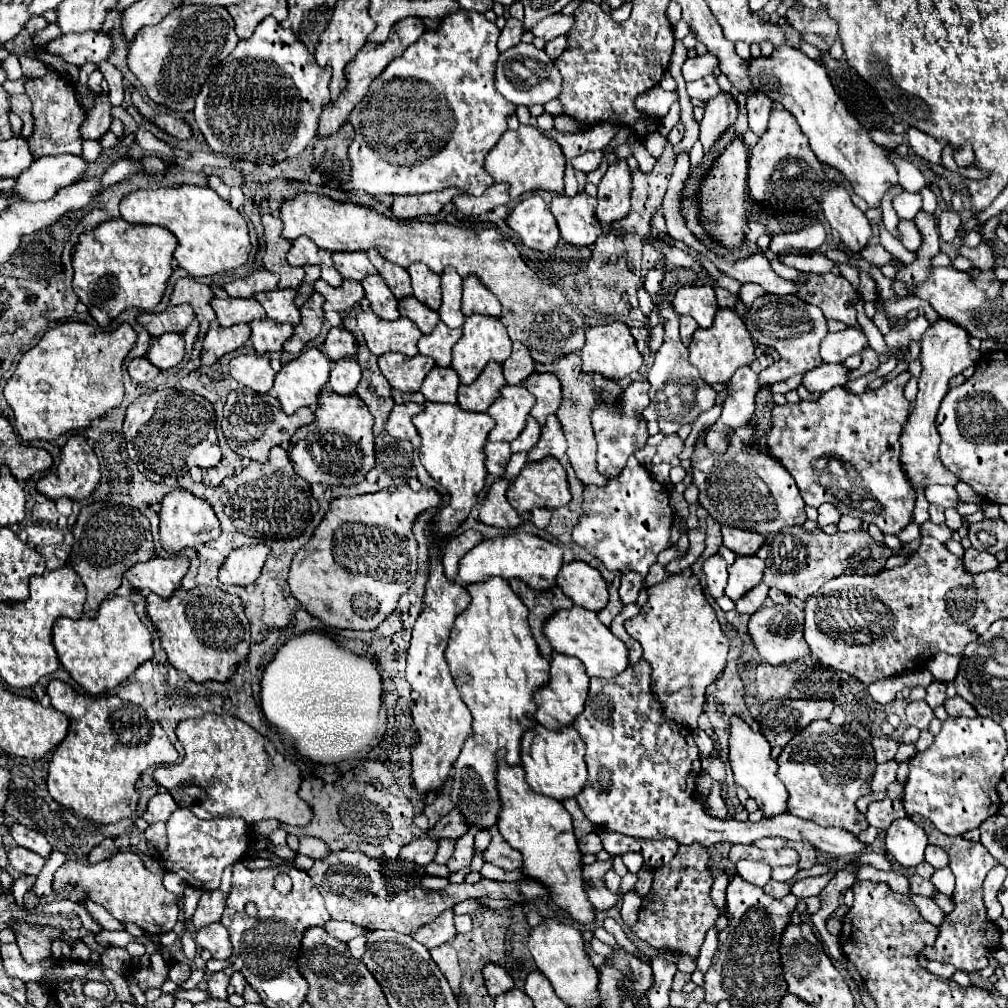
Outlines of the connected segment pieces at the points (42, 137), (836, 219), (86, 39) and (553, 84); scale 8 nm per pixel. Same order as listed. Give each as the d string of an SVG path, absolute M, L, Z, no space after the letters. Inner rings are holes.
M47 66L47 74L43 78L27 78L25 94L33 104L33 134L27 138L33 156L57 156L57 154L82 154L82 137L79 126L85 120L85 112L77 100L75 84L67 78L61 78L53 66Z
M829 182L825 194L821 196L821 210L833 230L839 232L841 242L851 250L859 252L867 246L867 240L873 236L867 216L851 202L845 186Z
M101 30L101 34L63 34L47 44L47 52L59 54L65 62L75 66L83 66L87 62L99 64L113 52L113 38L105 30Z
M519 42L517 46L499 54L497 60L497 76L495 76L497 90L515 106L533 106L533 104L547 104L549 100L557 100L561 94L561 72L555 66L555 60L547 56L545 50L535 48L533 44Z

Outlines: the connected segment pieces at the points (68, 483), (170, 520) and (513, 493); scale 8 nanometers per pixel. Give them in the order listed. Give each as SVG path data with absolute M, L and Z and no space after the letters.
M71 436L61 448L61 462L57 472L49 472L37 482L37 490L51 500L67 496L83 500L93 494L99 482L99 460L85 436Z
M173 490L169 492L163 500L161 500L161 510L159 510L159 518L161 518L161 546L169 552L181 552L185 548L197 548L209 540L219 538L221 528L219 528L219 520L211 508L211 504L203 498L197 498L195 494L191 494L189 490Z
M543 458L539 462L527 462L509 486L507 500L521 514L533 508L553 510L569 504L569 482L559 460Z

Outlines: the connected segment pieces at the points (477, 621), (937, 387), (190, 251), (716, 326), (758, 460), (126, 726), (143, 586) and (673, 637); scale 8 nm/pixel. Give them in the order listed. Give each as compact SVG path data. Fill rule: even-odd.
M487 578L465 588L471 602L455 618L445 658L459 694L473 714L473 734L465 740L453 766L451 798L467 822L477 828L491 828L497 824L499 814L495 752L505 750L507 764L521 762L521 736L537 722L533 690L549 680L549 662L537 650L525 618L525 604L511 590L509 582Z
M937 318L935 324L931 324L927 328L927 332L923 334L921 340L921 364L923 364L923 372L919 378L919 394L913 406L913 412L909 414L909 420L903 428L901 434L901 462L903 468L907 472L907 478L911 478L911 482L915 486L923 484L957 484L957 478L943 468L941 460L939 460L939 432L935 428L935 416L939 410L941 400L945 398L947 390L949 390L949 380L953 376L957 376L959 372L963 372L969 366L976 366L981 359L979 350L973 350L969 344L969 332L961 326L957 326L955 322L949 322L947 318Z
M181 184L175 188L137 190L121 200L121 218L133 224L157 224L177 236L175 258L189 276L201 278L239 268L247 262L251 242L243 216L209 186Z
M721 308L715 314L711 328L697 328L689 344L689 362L699 370L701 378L707 384L727 384L733 376L733 370L747 366L755 360L755 344L743 324L743 320L729 308Z
M755 418L729 432L729 446L725 454L713 454L705 446L705 430L699 434L691 454L693 484L699 488L699 504L721 526L745 528L759 534L803 524L807 520L805 502L793 482L793 476L789 476L785 466L781 466L777 458L769 454L767 446L753 444L753 434Z
M51 680L47 686L47 694L51 698L51 706L69 718L67 738L63 738L63 742L55 746L49 760L47 788L53 800L73 812L77 818L85 818L97 824L111 824L121 818L133 816L139 800L139 794L135 790L139 774L151 766L175 764L179 756L161 724L147 718L141 706L125 702L119 696L85 696L75 692L69 684L61 680Z
M155 556L145 564L131 566L125 578L137 590L151 590L161 598L169 598L181 586L181 580L187 574L187 570L189 570L187 556L173 556L173 558Z
M683 574L669 576L667 580L663 580L655 586L649 586L647 594L649 594L647 604L641 608L641 612L637 616L633 616L625 622L625 630L635 640L639 640L643 646L643 660L649 662L649 666L651 666L651 680L653 680L651 694L661 704L665 720L675 722L679 726L685 726L689 730L695 730L697 718L703 714L705 688L725 668L729 642L727 642L727 638L719 626L715 610L707 602L703 588L695 576L683 576Z

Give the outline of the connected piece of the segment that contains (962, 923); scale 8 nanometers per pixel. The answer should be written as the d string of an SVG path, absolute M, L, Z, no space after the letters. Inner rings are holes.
M913 814L911 820L925 828L925 832L929 836L929 844L945 848L945 852L949 854L949 868L955 874L955 892L953 892L955 910L945 916L935 944L925 946L925 950L921 950L921 954L927 956L929 960L949 962L949 964L957 966L957 970L963 970L963 972L977 972L989 964L987 954L1001 946L1001 932L991 920L987 920L985 904L983 904L983 880L985 880L987 872L991 868L995 868L999 862L985 850L985 846L981 842L969 842L959 836L943 838L943 834L929 820L921 818L919 814Z

